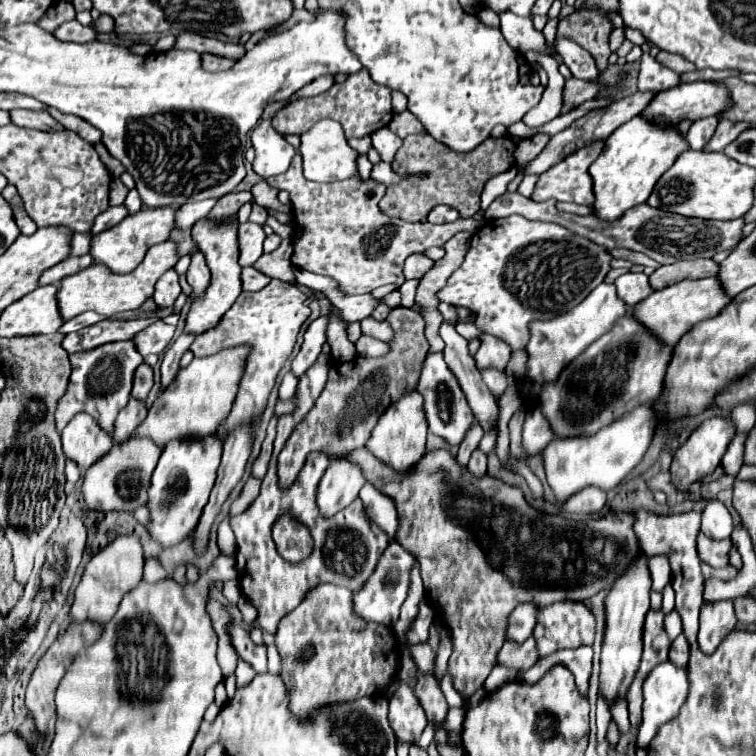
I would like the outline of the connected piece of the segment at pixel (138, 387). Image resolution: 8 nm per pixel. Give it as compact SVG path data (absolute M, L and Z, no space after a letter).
M142 363L142 365L136 369L136 373L134 373L132 397L144 401L144 399L148 397L150 389L152 389L152 385L154 385L154 371L152 371L152 367L150 367L148 363Z

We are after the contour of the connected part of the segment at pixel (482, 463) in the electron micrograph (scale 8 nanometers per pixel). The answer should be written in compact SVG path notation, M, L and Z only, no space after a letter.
M474 449L472 451L472 457L468 461L468 469L474 473L474 475L484 475L486 473L486 453L480 451L480 449Z

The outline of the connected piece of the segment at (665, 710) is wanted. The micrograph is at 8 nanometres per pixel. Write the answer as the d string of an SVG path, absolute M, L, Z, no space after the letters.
M672 661L660 663L644 681L644 715L638 731L636 747L644 749L656 735L658 727L672 719L682 701L688 697L688 671Z

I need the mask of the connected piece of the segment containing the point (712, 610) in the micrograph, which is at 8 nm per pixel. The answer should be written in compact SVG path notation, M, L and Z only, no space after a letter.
M710 601L700 609L698 643L704 653L712 653L722 639L736 627L736 615L730 601Z

